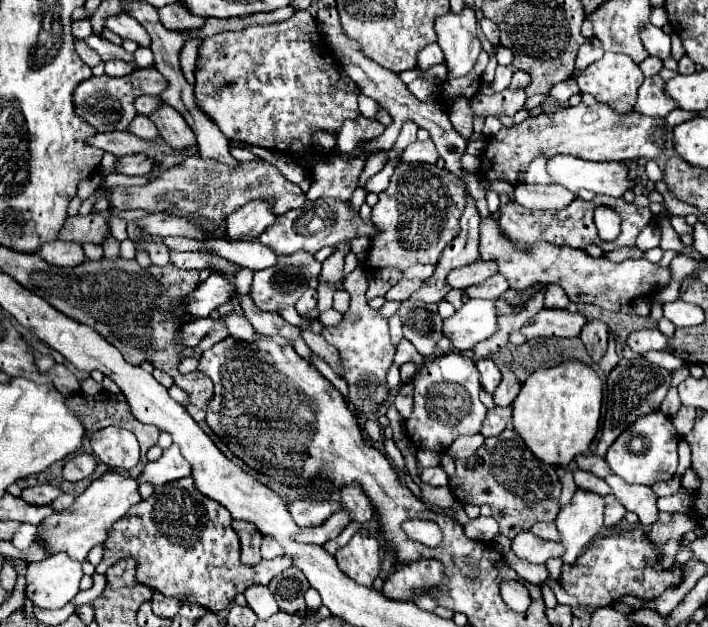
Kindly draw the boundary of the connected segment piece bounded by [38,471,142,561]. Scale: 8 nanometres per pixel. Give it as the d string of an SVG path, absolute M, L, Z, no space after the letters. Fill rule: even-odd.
M108 471L102 477L94 479L90 487L76 497L76 503L68 511L64 511L62 515L46 517L40 525L38 535L52 553L66 551L72 559L84 561L94 545L104 543L108 539L108 529L112 529L112 523L120 521L128 513L128 509L140 501L142 497L138 491L136 477L120 475L118 471Z

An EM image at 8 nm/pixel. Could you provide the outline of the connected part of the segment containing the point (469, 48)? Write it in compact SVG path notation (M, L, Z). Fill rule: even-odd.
M464 7L460 15L450 11L436 19L438 45L452 77L468 75L482 51L480 39L476 37L476 25L476 15L470 7Z

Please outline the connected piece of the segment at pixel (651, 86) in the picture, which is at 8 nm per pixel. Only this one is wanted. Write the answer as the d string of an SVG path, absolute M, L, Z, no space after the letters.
M658 75L646 77L642 87L638 89L638 101L634 111L652 117L665 117L672 109L676 109L676 103L664 95L662 87L664 81Z

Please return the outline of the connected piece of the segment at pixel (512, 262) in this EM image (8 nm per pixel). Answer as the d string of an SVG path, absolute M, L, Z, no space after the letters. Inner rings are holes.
M493 215L480 223L479 239L480 257L484 261L494 261L498 271L508 279L512 289L526 289L532 283L558 283L572 303L592 303L608 311L620 311L630 305L640 295L652 295L662 291L670 279L670 267L662 267L658 263L650 263L648 259L626 259L622 263L614 263L606 257L592 257L584 249L572 247L556 247L552 243L536 243L532 251L516 249L498 229L498 222Z

